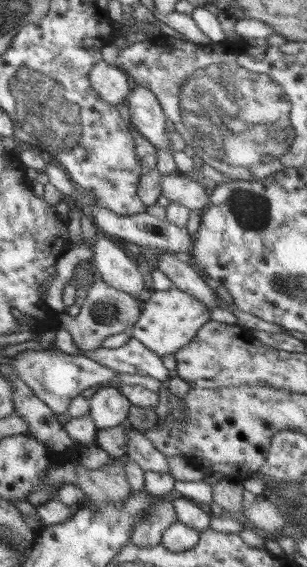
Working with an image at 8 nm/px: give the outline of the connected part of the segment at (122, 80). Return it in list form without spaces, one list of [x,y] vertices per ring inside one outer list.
[[[103,59],[94,63],[93,69],[89,71],[91,86],[95,88],[99,96],[109,104],[122,103],[129,96],[129,80],[118,66],[111,65]]]

